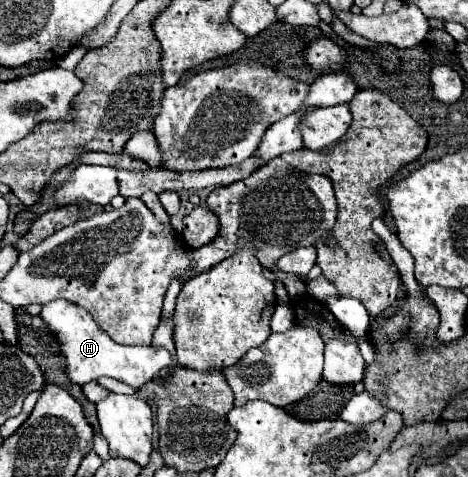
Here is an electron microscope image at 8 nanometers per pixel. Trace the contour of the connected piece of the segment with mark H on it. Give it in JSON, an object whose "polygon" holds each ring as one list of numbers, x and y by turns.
{"polygon":[[55,299,51,303,45,303,41,309,41,319,45,325,55,333,55,339,59,343,61,355,67,361,67,379,77,385,85,385,87,381,95,381,101,375,119,379,131,387,141,387,147,381,153,379,153,375,169,367,173,363,173,357,169,351,155,349,155,347,129,347,129,345,117,345,91,317,91,313,71,301]]}

